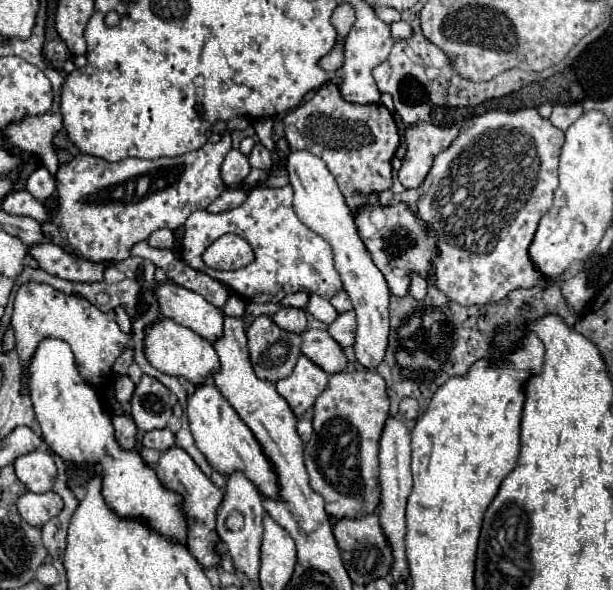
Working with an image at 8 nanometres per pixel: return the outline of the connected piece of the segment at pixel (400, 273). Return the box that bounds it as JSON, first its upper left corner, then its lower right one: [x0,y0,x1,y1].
[356,204,436,294]

